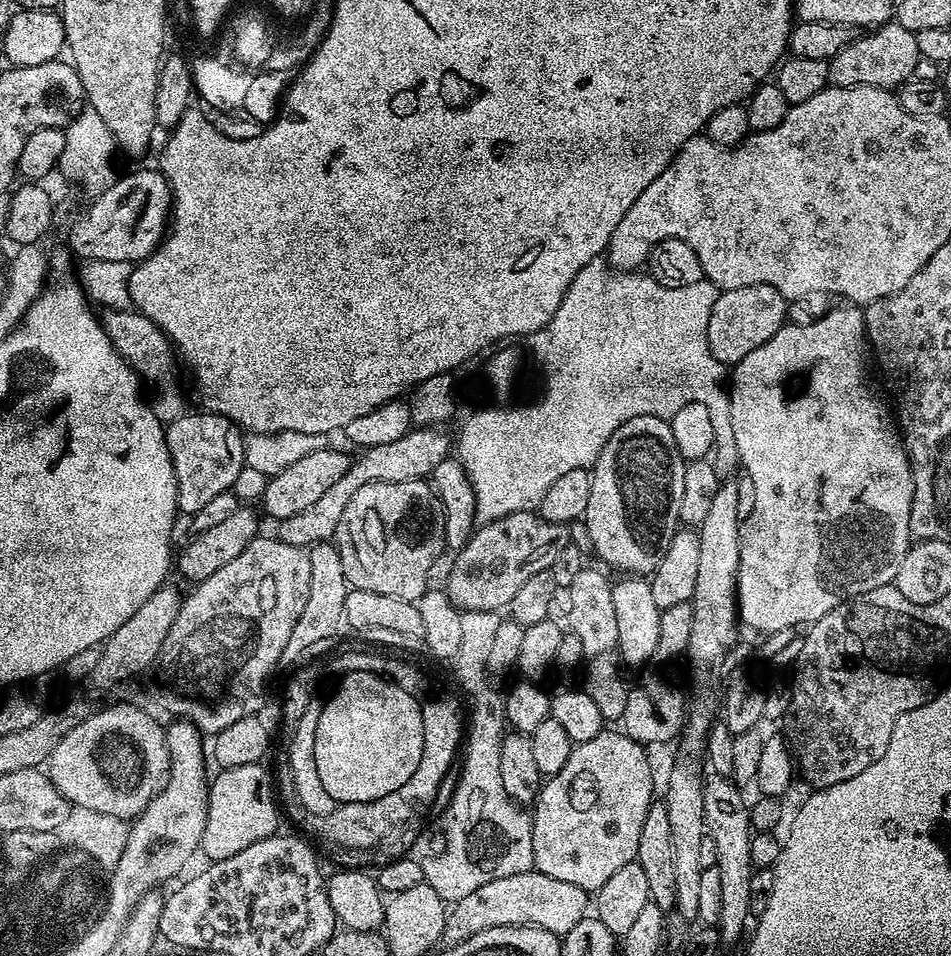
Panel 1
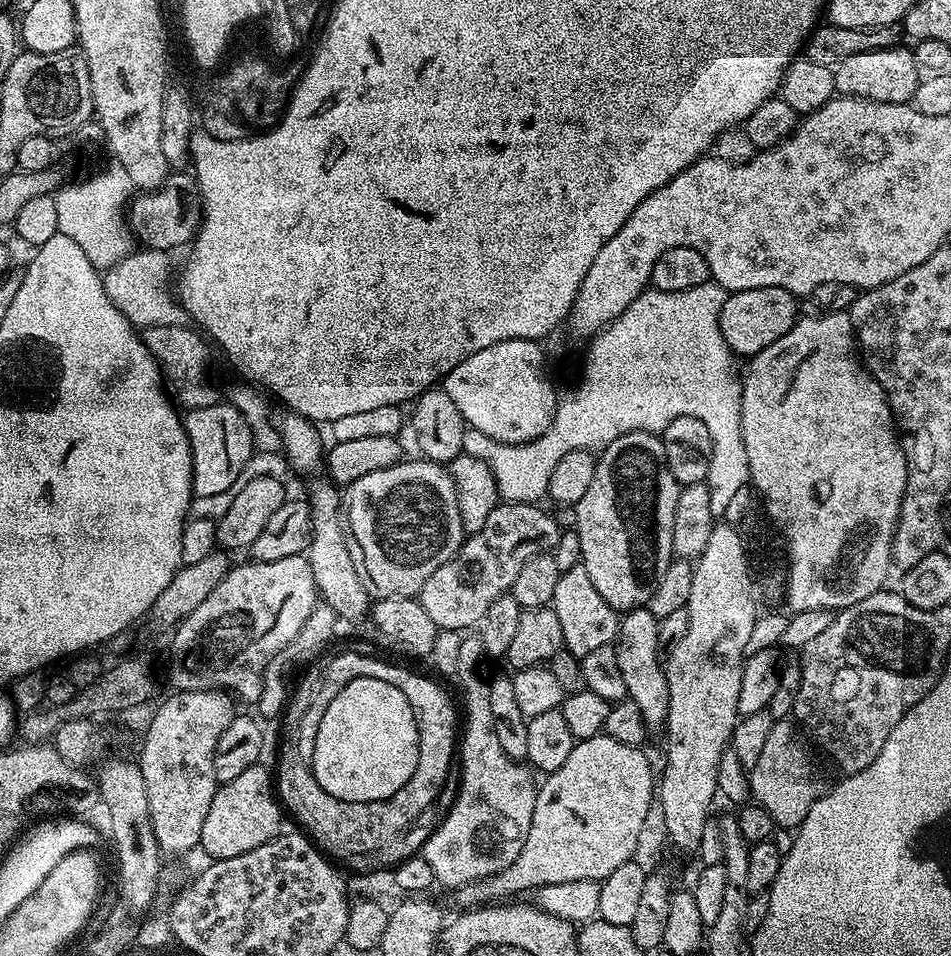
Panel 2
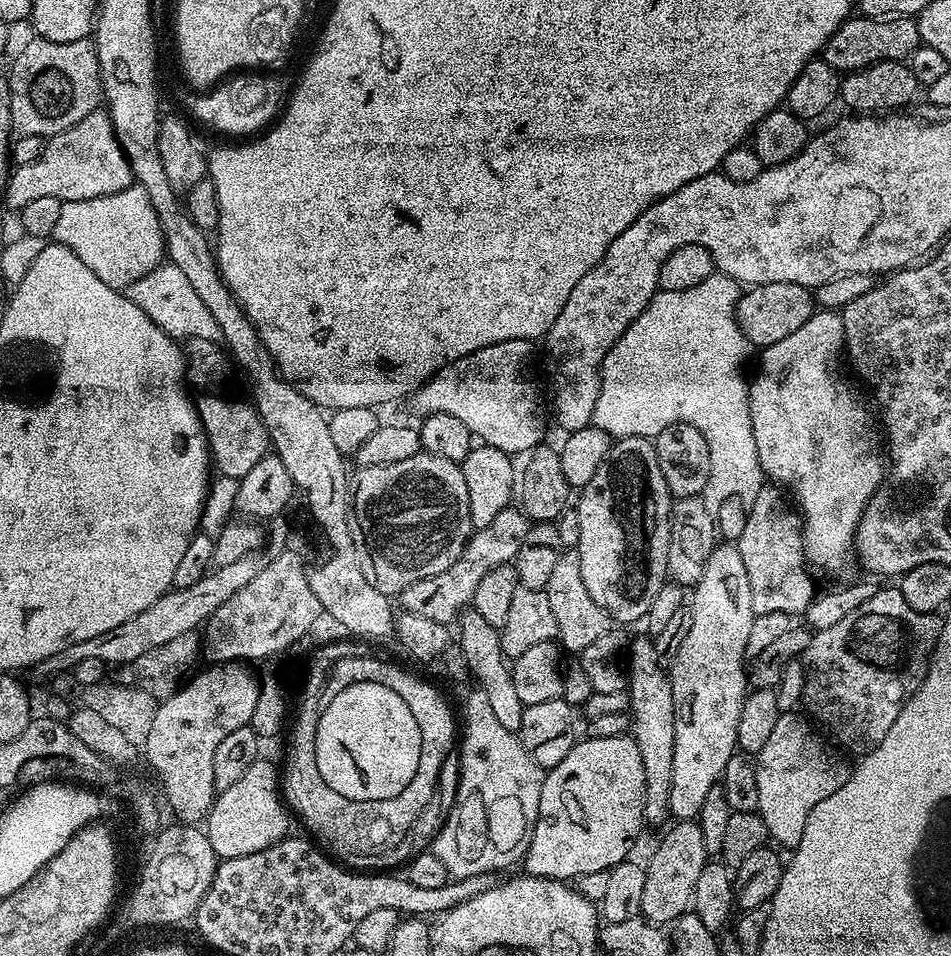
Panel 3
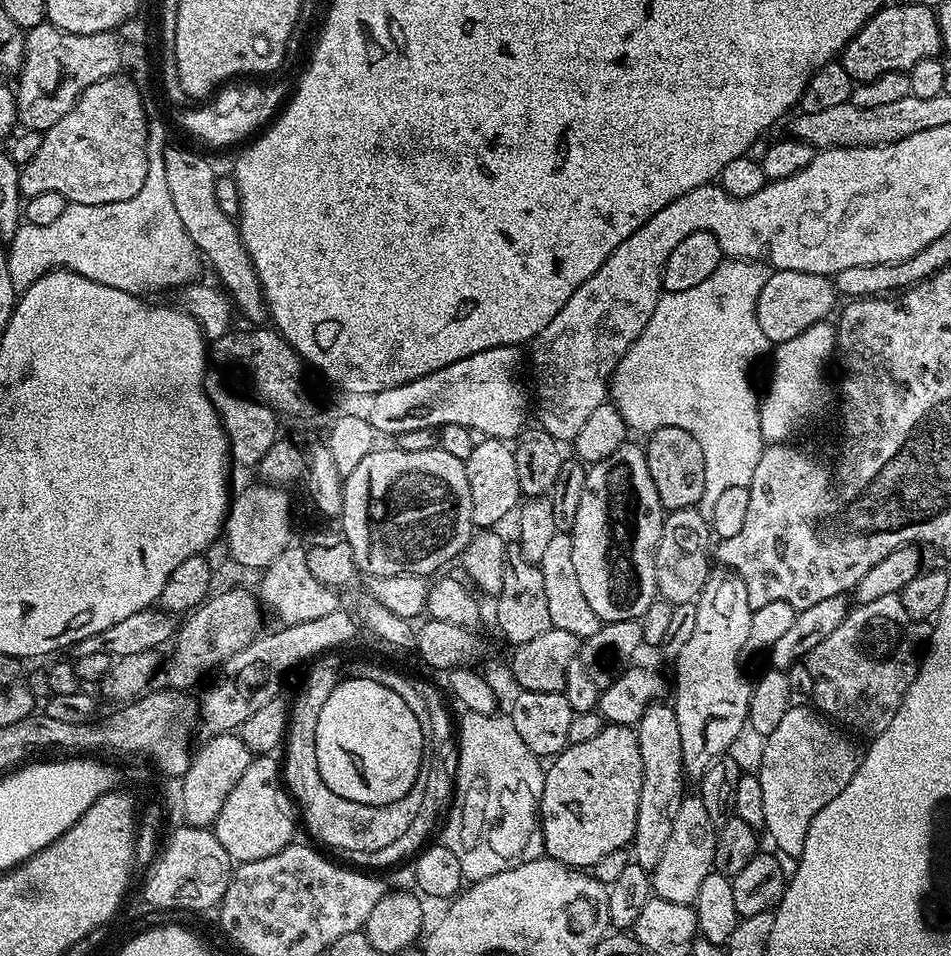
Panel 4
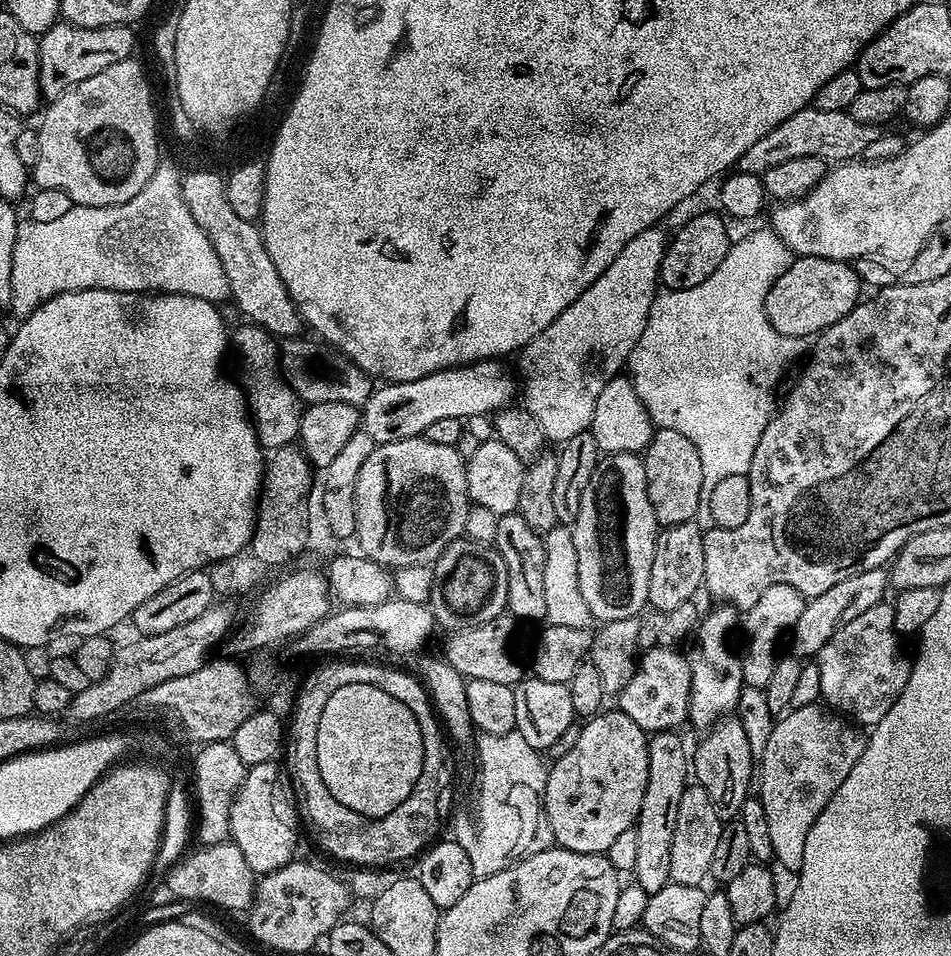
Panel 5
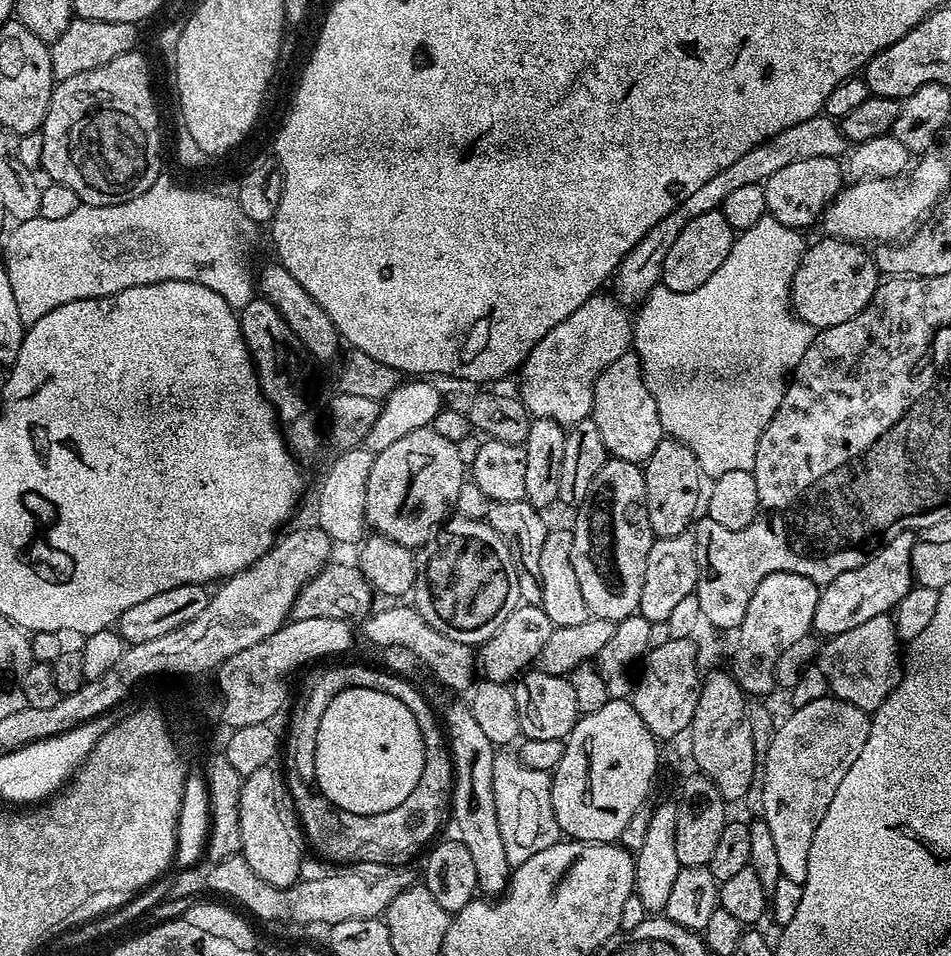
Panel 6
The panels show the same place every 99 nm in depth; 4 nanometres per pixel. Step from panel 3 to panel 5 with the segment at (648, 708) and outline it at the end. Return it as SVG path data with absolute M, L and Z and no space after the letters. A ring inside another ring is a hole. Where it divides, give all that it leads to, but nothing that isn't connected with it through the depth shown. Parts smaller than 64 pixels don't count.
M679 731L657 732L648 741L648 777L646 794L642 794L642 810L635 822L638 834L638 854L631 870L634 882L649 894L662 890L670 882L670 846L674 842L674 822L678 822L678 802L682 790L690 783L690 752L684 749L684 740Z

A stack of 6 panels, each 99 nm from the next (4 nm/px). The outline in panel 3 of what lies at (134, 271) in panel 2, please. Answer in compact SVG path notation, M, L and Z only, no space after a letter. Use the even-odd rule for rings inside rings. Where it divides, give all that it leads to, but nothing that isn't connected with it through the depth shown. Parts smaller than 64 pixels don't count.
M172 263L159 264L150 273L136 279L124 290L124 293L173 339L185 340L194 336L216 343L222 342L222 330L219 329L214 314L210 312L208 306L203 305L202 300L194 291L194 286L190 283L190 278L187 278L186 274Z

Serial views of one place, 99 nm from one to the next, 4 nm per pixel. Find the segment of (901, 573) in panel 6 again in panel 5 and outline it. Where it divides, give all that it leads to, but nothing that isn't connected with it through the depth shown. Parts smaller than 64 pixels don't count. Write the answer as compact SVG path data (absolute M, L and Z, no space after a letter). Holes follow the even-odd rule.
M875 568L854 574L846 578L846 582L838 582L838 586L830 586L826 594L811 597L802 610L802 618L798 618L795 628L791 629L791 651L800 658L815 657L817 652L826 646L826 642L846 622L854 622L858 614L870 610L870 606L881 603L885 599L884 591L889 591L889 573L884 568Z

